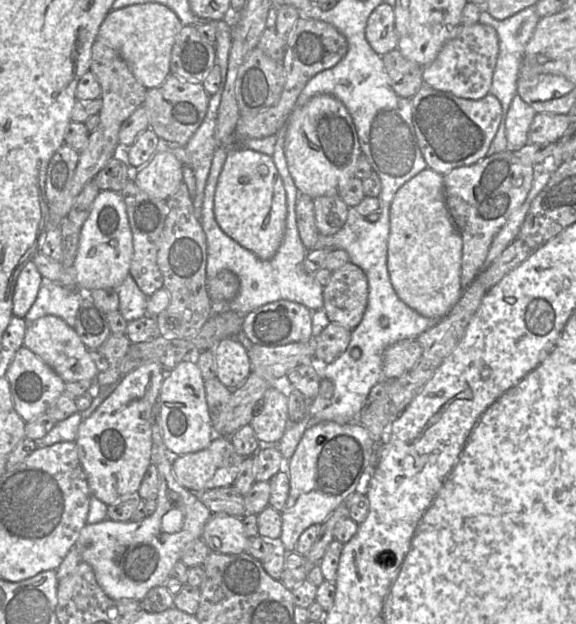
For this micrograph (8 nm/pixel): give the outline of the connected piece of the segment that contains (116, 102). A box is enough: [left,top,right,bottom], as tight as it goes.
[49,38,147,228]

